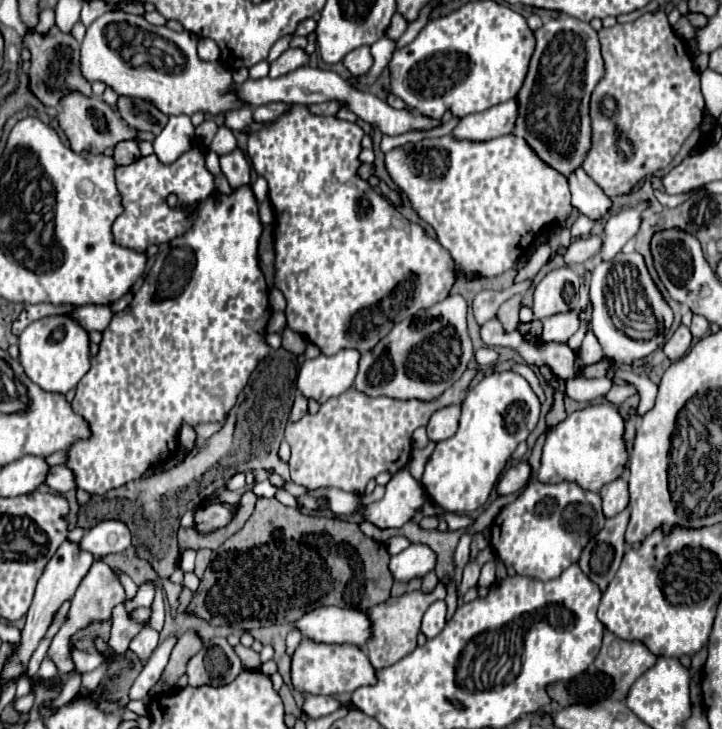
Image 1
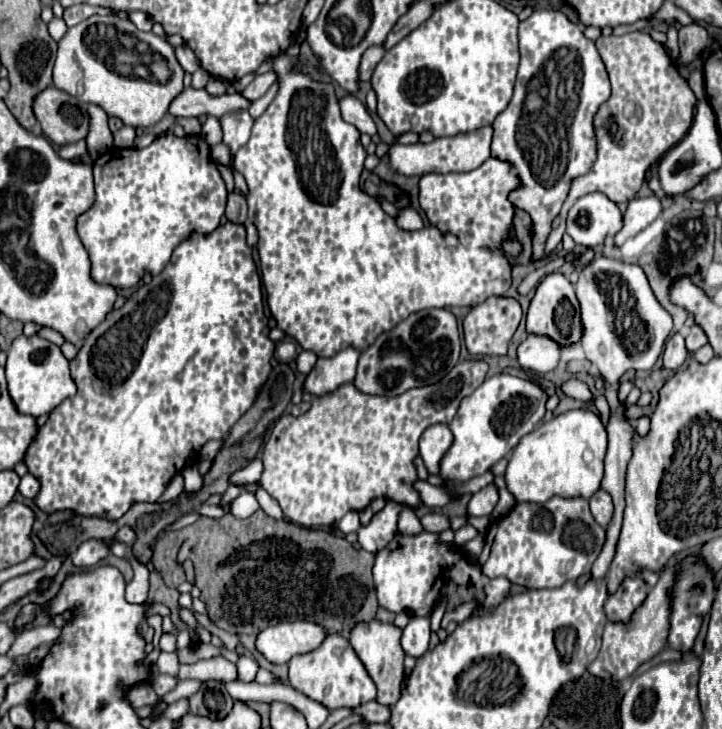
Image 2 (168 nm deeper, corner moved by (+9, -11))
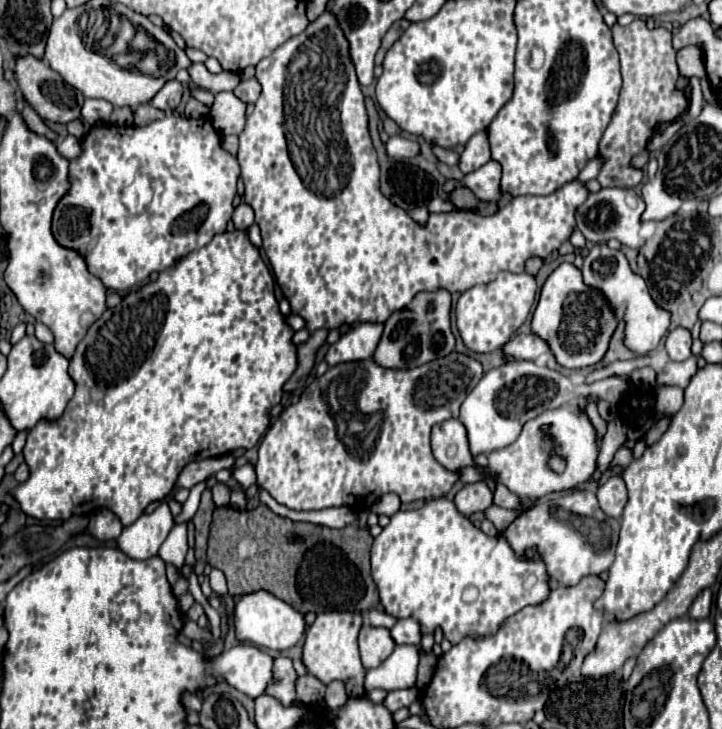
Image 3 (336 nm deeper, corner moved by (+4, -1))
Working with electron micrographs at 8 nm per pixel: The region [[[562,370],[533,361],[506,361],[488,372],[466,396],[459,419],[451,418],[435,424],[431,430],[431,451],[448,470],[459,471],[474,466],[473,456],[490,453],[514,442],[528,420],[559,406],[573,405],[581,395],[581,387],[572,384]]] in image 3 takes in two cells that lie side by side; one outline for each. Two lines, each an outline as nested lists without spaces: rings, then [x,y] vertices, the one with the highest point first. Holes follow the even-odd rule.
[[[506,361],[488,372],[466,396],[459,410],[473,456],[490,453],[514,442],[528,420],[559,406],[573,405],[581,395],[581,387],[572,384],[562,370],[533,361]]]
[[[459,419],[444,420],[432,427],[431,451],[437,462],[448,470],[474,466],[467,431]]]

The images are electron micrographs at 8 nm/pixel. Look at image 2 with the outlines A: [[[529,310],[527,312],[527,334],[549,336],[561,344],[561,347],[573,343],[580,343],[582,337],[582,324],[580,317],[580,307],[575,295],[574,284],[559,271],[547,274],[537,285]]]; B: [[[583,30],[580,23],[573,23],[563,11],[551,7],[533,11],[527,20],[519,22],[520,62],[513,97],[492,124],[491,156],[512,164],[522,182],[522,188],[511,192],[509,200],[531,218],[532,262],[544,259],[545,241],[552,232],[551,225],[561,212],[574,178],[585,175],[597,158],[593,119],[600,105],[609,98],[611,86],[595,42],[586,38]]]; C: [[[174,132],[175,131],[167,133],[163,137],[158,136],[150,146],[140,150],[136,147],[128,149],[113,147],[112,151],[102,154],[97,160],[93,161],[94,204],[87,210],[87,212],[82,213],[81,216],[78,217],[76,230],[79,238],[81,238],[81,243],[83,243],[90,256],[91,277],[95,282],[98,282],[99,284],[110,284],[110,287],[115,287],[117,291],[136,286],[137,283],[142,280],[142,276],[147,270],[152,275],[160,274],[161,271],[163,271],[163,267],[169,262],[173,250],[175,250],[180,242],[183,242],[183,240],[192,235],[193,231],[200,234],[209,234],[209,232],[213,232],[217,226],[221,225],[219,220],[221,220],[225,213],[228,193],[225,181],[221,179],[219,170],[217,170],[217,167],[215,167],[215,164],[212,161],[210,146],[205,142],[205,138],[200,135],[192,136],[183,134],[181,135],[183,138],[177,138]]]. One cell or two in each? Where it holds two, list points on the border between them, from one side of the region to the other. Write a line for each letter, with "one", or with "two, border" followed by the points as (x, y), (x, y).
A: one
B: one
C: one

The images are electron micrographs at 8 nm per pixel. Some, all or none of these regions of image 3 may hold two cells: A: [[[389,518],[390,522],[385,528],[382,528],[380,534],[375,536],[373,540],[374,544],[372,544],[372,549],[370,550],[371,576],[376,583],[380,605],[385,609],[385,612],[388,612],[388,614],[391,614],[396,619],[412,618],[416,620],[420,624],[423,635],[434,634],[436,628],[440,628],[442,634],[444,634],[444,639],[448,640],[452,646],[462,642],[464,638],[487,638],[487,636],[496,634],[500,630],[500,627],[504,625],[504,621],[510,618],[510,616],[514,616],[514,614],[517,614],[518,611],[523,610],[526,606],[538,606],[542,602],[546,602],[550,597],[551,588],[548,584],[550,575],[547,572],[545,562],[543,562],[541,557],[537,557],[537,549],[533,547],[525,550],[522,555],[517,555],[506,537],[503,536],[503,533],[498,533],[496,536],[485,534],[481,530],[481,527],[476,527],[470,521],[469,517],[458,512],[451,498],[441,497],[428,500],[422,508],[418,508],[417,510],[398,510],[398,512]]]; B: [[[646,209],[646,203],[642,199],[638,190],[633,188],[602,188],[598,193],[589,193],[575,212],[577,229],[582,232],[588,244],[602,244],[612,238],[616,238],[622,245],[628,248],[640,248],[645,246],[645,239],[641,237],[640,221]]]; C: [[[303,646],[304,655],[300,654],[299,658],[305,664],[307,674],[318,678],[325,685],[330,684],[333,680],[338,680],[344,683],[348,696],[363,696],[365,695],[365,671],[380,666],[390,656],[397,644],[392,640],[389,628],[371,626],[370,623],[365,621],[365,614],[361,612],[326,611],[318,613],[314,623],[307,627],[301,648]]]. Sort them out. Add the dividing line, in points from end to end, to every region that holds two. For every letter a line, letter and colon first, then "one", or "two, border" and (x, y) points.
A: one
B: one
C: two, border (364, 620), (358, 632), (357, 643), (361, 664), (365, 670)

